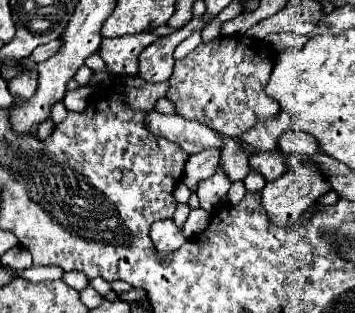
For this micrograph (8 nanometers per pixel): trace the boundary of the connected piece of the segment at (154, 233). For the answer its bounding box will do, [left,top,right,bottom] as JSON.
[150,218,186,252]

